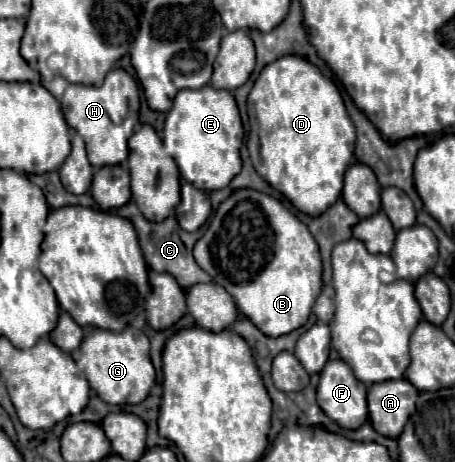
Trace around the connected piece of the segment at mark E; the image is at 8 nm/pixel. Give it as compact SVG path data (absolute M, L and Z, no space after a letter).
M210 84L198 90L180 90L164 124L164 150L176 160L184 180L210 192L228 186L240 172L240 146L244 138L236 100L228 90L216 90Z

